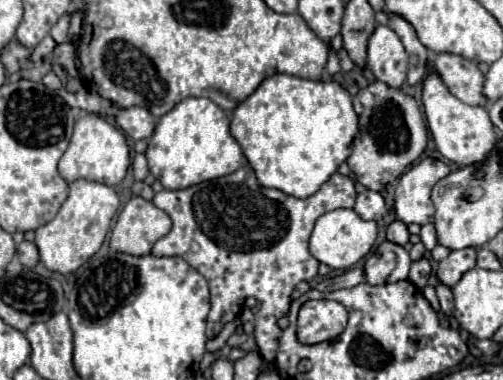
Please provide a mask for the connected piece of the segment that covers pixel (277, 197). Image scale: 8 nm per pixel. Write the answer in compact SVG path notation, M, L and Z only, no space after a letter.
M243 166L243 168L235 170L233 174L215 178L211 182L195 184L195 186L183 188L183 190L157 192L153 198L153 204L171 216L173 228L165 238L159 238L155 242L151 254L183 256L199 274L203 274L209 280L211 312L209 312L209 320L207 320L207 338L215 338L227 322L235 320L241 314L241 306L247 296L257 298L257 312L253 318L255 342L259 346L259 354L263 356L263 360L273 364L275 352L277 352L277 342L279 342L279 336L283 334L277 320L287 316L293 288L299 282L313 280L317 276L319 262L311 256L311 252L307 248L313 224L319 216L323 216L329 210L353 208L355 198L357 198L357 190L355 190L353 178L341 176L339 172L335 172L313 196L301 200L301 198L289 196L281 190L261 186L257 182L251 166Z

